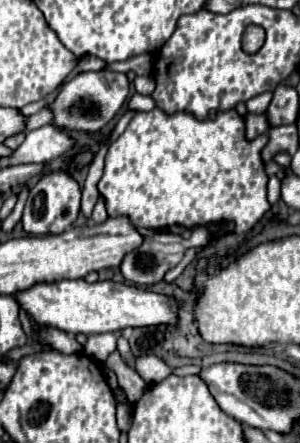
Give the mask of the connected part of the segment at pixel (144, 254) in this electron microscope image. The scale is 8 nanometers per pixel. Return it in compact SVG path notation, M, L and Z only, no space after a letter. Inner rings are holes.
M156 234L156 236L146 236L144 238L144 244L128 254L124 258L124 262L120 264L120 272L122 276L132 282L132 284L138 284L138 286L152 286L152 284L158 284L162 282L164 274L174 268L186 254L186 250L192 248L192 242L190 238L184 238L184 236L176 236L176 234Z

